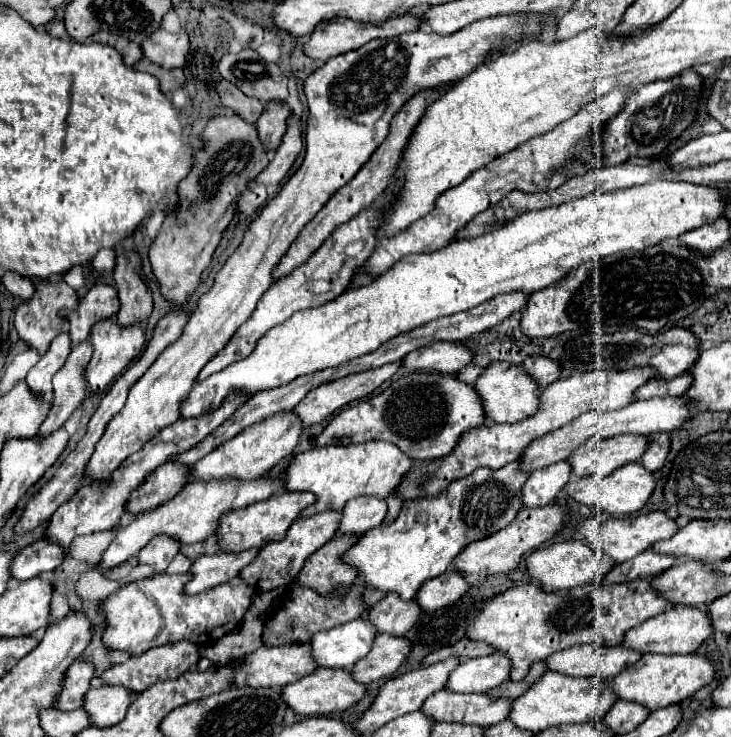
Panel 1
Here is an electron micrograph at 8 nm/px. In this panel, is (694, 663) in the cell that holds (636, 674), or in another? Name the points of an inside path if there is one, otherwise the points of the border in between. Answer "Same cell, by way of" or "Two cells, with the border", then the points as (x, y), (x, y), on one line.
Same cell, by way of (637, 675), (655, 663)

